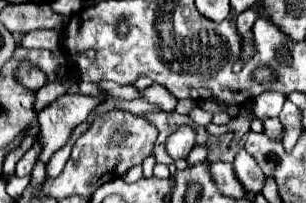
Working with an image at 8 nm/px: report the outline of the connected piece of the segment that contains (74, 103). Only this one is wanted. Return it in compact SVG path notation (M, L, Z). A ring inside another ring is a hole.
M62 94L44 110L40 110L38 114L40 134L38 136L40 140L44 140L44 150L40 152L40 162L36 162L32 170L34 186L46 180L46 170L44 170L46 160L68 142L72 128L84 122L88 112L94 106L98 106L102 100L104 100L102 96L96 98L96 96L84 96L84 94Z

